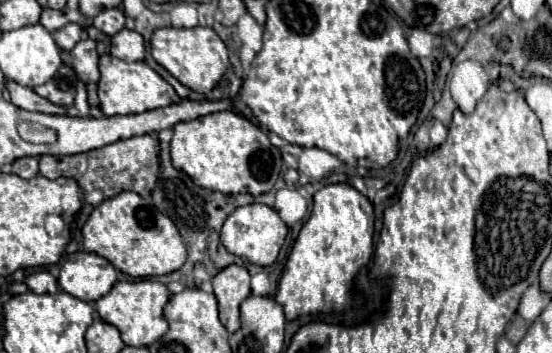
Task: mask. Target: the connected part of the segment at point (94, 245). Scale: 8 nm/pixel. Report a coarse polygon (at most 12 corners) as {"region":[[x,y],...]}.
{"region":[[122,191],[82,227],[86,251],[132,277],[186,261],[172,219]]}

